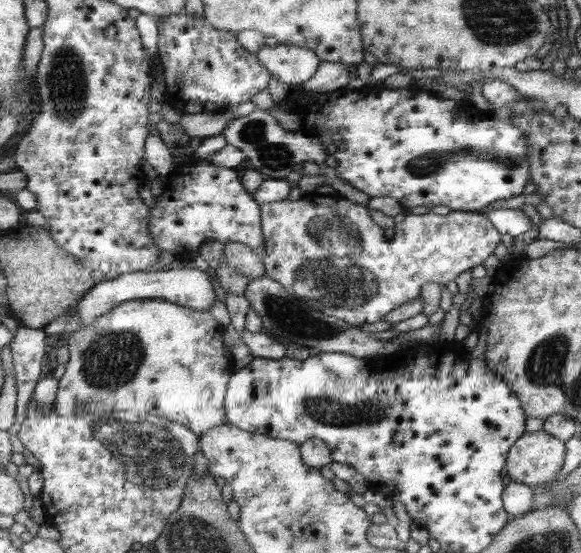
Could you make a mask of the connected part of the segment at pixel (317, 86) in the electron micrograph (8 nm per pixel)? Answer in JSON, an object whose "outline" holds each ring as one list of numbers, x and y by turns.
{"outline":[[320,61,315,75,301,86,303,86,303,91,319,94,347,88,349,83,348,66,339,62]]}

